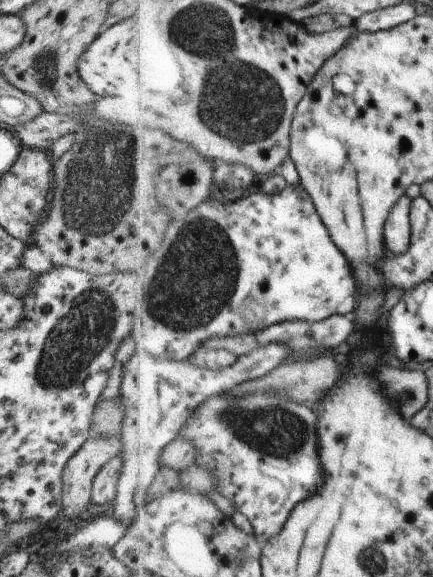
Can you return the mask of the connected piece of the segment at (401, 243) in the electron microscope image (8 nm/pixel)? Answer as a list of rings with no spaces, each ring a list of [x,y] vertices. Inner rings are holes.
[[[406,195],[395,206],[395,209],[388,217],[386,225],[386,247],[392,254],[406,254],[411,249],[412,225],[411,210],[414,199]]]

